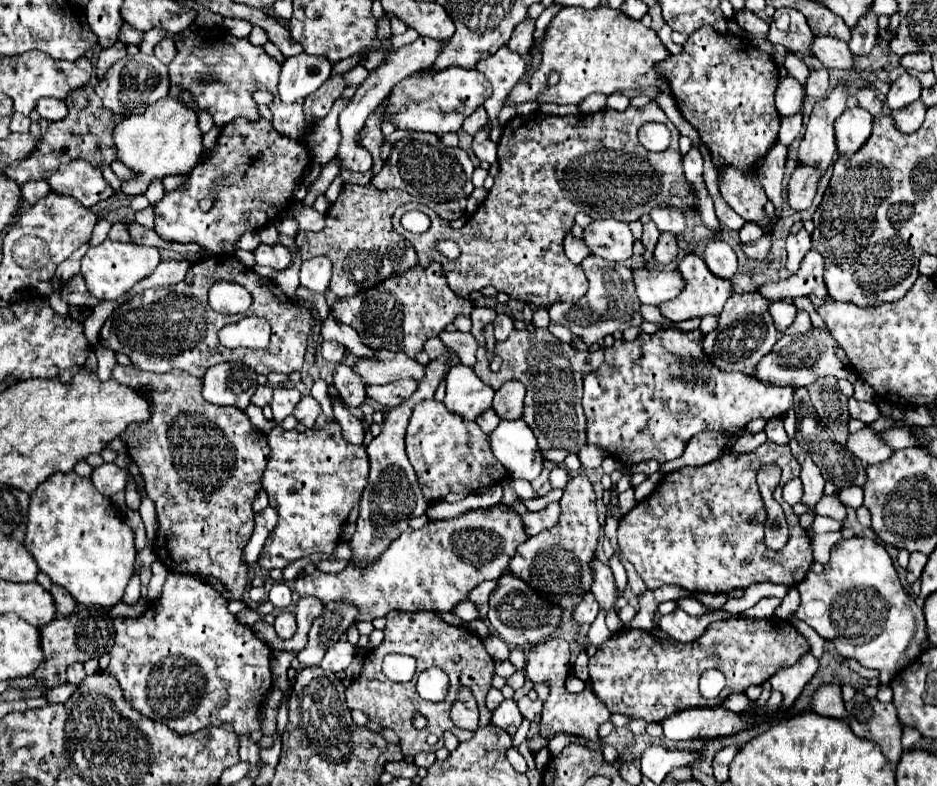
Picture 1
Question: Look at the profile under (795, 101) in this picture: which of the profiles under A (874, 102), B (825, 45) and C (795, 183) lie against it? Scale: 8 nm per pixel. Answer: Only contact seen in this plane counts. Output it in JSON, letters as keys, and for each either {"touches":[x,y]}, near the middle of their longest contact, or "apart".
{"A":"apart","B":"apart","C":"apart"}

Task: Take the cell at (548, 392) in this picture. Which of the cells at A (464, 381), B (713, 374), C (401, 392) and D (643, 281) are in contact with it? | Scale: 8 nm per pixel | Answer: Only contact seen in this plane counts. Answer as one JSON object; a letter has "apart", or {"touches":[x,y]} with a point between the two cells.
{"A":{"touches":[484,382]},"B":{"touches":[582,395]},"C":"apart","D":"apart"}

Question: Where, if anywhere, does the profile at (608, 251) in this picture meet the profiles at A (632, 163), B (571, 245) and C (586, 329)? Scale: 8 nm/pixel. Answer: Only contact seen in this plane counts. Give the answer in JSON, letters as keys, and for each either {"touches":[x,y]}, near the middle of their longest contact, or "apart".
{"A":{"touches":[611,218]},"B":{"touches":[587,246]},"C":{"touches":[609,260]}}

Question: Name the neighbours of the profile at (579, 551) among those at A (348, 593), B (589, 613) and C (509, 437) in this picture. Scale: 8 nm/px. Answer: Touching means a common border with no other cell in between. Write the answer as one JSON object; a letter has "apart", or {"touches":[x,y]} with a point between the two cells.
{"A":{"touches":[515,551]},"B":{"touches":[581,598]},"C":"apart"}

